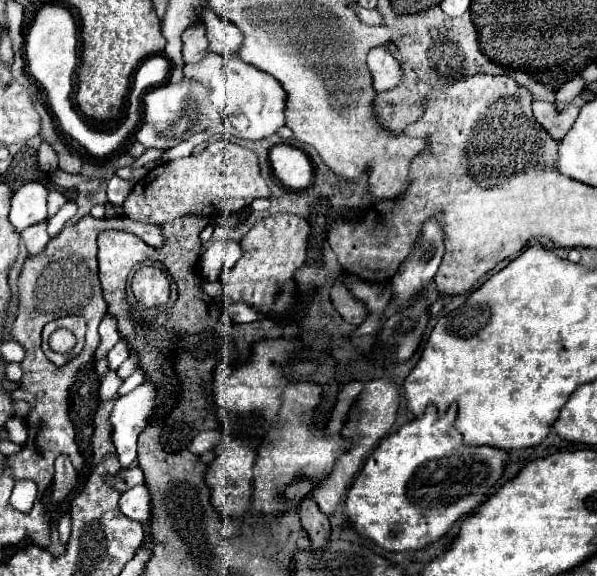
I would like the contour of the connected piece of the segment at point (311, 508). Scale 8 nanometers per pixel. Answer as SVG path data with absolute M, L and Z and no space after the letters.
M306 500L304 506L300 508L300 522L302 528L308 532L312 548L324 548L328 544L330 522L326 516L322 516L314 500Z

